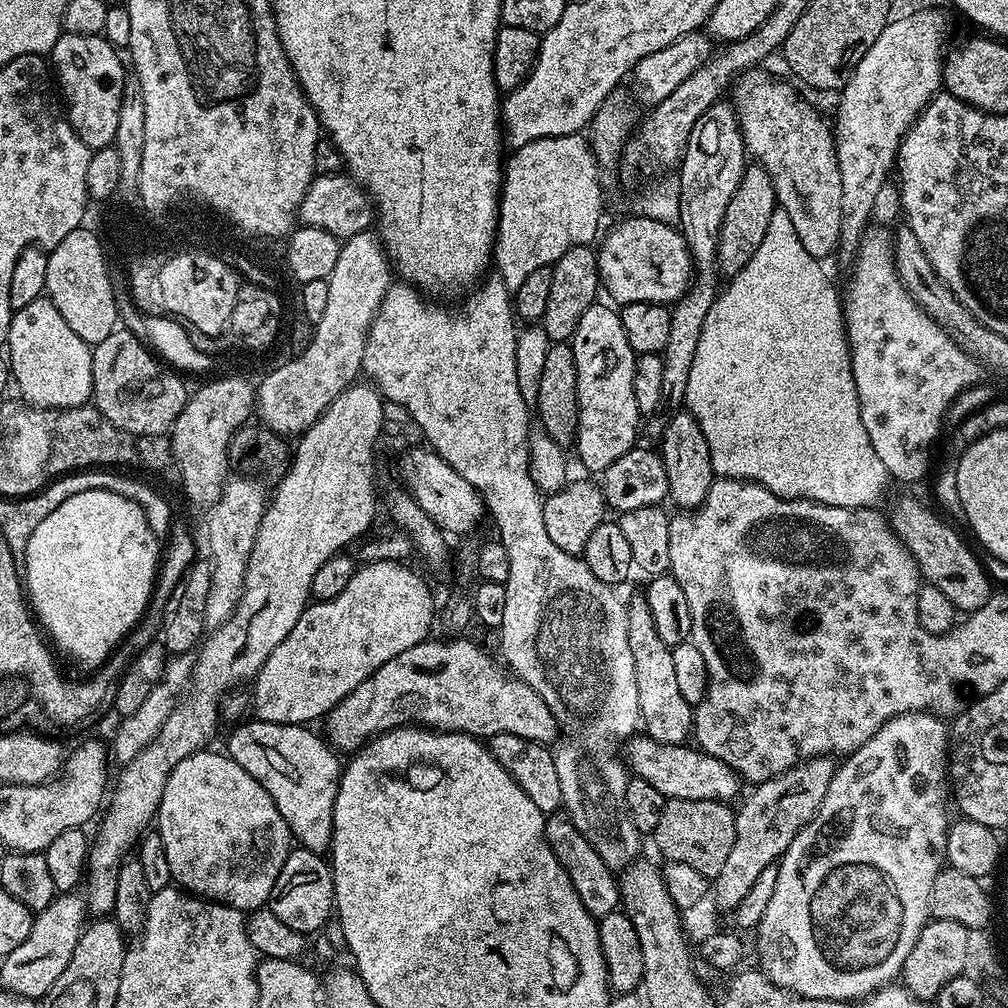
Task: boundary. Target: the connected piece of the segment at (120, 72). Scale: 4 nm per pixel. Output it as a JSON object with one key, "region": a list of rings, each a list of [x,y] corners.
{"region":[[[69,32],[60,35],[50,53],[59,91],[60,88],[64,91],[67,118],[80,141],[93,150],[109,147],[118,134],[118,106],[122,106],[122,86],[126,75],[120,56],[121,53],[103,35],[83,36]]]}

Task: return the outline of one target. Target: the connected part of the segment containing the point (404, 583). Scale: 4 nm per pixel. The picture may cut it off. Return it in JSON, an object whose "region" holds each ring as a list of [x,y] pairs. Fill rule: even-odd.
{"region":[[[395,560],[365,563],[357,567],[346,590],[342,590],[338,598],[309,603],[298,622],[294,622],[294,630],[274,646],[270,658],[266,658],[251,685],[255,719],[275,724],[311,725],[311,720],[327,717],[336,704],[363,680],[370,678],[378,666],[390,662],[390,658],[402,654],[402,650],[410,650],[410,646],[423,644],[429,639],[431,632],[428,631],[434,628],[433,589],[424,585],[418,573],[404,567],[408,566]]]}

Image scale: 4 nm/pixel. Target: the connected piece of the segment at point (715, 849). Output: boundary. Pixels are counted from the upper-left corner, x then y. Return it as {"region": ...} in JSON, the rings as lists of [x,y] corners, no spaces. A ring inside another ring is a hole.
{"region":[[[668,800],[654,839],[665,861],[685,863],[707,878],[714,878],[722,874],[722,866],[726,866],[735,833],[736,814],[727,803],[719,800]]]}

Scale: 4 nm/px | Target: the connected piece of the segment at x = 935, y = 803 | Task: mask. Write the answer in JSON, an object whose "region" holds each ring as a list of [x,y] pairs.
{"region":[[[907,712],[887,720],[857,752],[847,757],[845,764],[836,769],[830,782],[830,790],[826,790],[826,798],[822,806],[814,814],[814,818],[790,842],[778,861],[778,882],[774,882],[774,895],[766,906],[766,914],[762,914],[762,922],[754,929],[756,936],[756,952],[760,955],[759,971],[769,976],[775,984],[782,986],[787,992],[806,998],[834,998],[849,1002],[863,1001],[877,992],[878,989],[891,985],[892,980],[901,975],[906,962],[906,954],[918,942],[918,934],[930,919],[930,894],[934,886],[934,878],[945,867],[946,838],[950,827],[948,812],[944,807],[950,804],[950,772],[946,765],[950,760],[950,728],[941,717],[930,712]]]}

